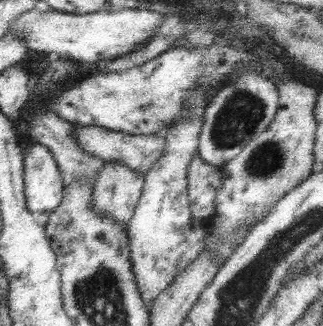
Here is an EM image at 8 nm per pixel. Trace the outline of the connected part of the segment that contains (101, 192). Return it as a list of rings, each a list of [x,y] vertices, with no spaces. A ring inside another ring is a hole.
[[[105,162],[93,186],[91,207],[127,228],[141,197],[144,177],[122,163]]]

